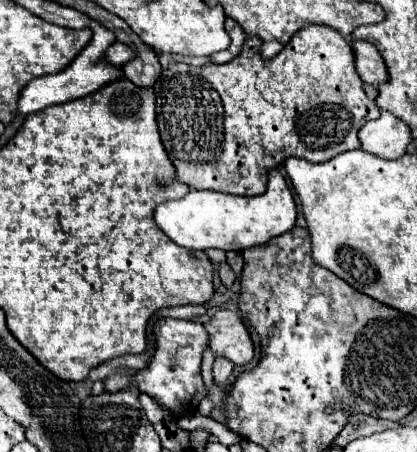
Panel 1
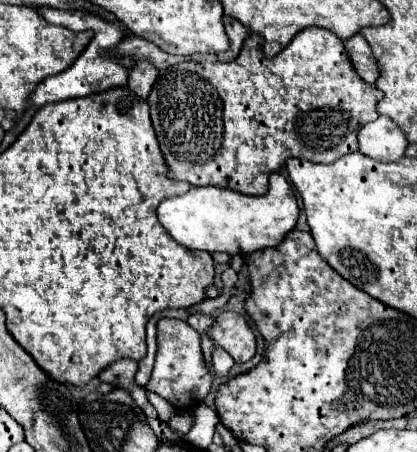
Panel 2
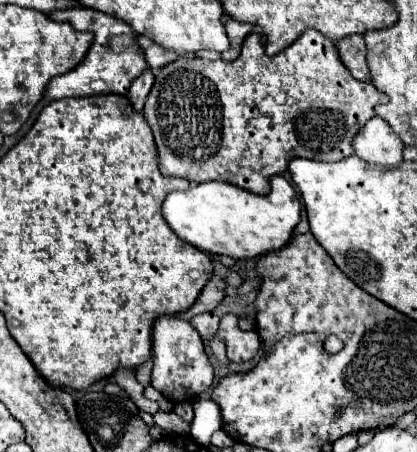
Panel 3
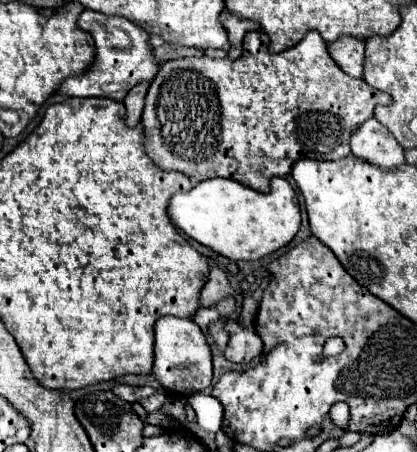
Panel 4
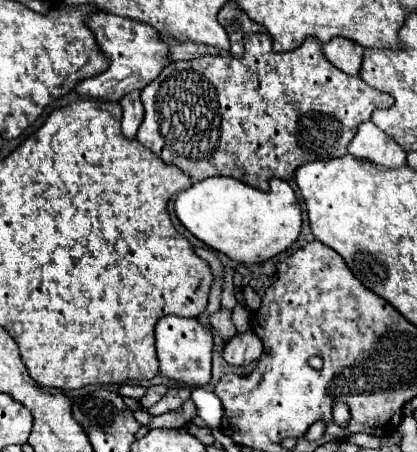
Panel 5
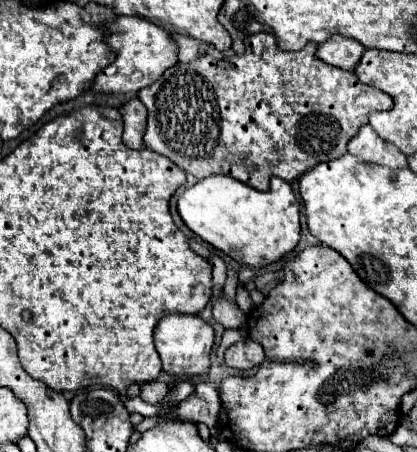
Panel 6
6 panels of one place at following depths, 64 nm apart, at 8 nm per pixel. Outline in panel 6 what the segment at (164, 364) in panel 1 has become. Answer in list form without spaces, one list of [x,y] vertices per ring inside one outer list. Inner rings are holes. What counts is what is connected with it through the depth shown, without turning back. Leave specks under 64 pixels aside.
[[[168,314],[164,316],[154,330],[156,350],[162,358],[164,372],[180,380],[190,380],[204,376],[210,368],[210,352],[214,346],[214,328],[196,314]]]

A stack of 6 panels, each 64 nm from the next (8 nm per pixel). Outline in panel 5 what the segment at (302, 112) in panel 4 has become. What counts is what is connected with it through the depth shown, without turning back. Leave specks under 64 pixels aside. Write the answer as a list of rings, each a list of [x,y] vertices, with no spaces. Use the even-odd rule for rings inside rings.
[[[248,34],[244,36],[244,46],[246,46],[246,52],[242,58],[232,58],[232,56],[202,56],[202,58],[196,58],[196,60],[190,60],[190,62],[170,62],[164,72],[160,72],[160,76],[150,82],[142,92],[140,92],[140,98],[142,98],[142,104],[146,108],[146,116],[144,116],[144,122],[138,130],[138,142],[144,144],[146,148],[150,148],[154,154],[158,154],[166,164],[176,164],[178,168],[182,168],[188,176],[196,178],[196,180],[204,180],[204,178],[210,178],[210,176],[232,176],[248,186],[254,186],[258,190],[268,190],[268,180],[270,178],[282,178],[282,180],[288,180],[294,176],[296,168],[300,168],[302,164],[306,162],[312,162],[312,160],[330,160],[330,158],[340,158],[344,154],[348,154],[348,142],[356,136],[356,130],[362,122],[366,122],[370,118],[370,114],[376,110],[376,108],[390,108],[394,104],[394,98],[368,86],[364,80],[360,80],[360,76],[348,76],[344,72],[340,72],[336,66],[332,66],[324,54],[322,54],[322,44],[316,40],[316,38],[308,38],[300,48],[296,50],[290,50],[290,52],[274,52],[272,50],[272,42],[268,40],[268,34]],[[214,94],[216,94],[216,100],[218,100],[218,112],[220,112],[220,140],[216,138],[216,132],[214,132],[214,104],[202,104],[202,102],[214,102]]]

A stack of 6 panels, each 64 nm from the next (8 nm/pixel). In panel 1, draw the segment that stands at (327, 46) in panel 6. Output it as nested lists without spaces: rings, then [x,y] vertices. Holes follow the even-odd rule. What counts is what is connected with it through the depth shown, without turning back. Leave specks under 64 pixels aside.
[[[350,40],[350,46],[356,58],[356,70],[360,78],[372,86],[378,86],[380,82],[388,80],[388,70],[382,60],[382,56],[376,52],[376,48],[370,42],[364,40]]]

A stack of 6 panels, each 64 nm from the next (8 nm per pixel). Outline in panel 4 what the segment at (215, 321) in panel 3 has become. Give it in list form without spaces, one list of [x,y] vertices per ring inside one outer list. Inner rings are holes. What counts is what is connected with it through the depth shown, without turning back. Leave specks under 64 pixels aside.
[[[208,306],[208,308],[202,308],[202,310],[196,312],[194,322],[196,322],[202,330],[208,330],[208,324],[214,322],[214,320],[218,320],[218,316],[220,316],[220,314],[218,314],[216,306]]]

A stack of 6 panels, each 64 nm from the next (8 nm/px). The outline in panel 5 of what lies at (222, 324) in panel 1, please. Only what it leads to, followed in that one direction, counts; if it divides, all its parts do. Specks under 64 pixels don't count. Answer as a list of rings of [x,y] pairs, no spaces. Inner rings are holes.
[[[254,332],[236,334],[224,348],[222,356],[232,366],[246,366],[258,360],[262,354],[262,342]]]

